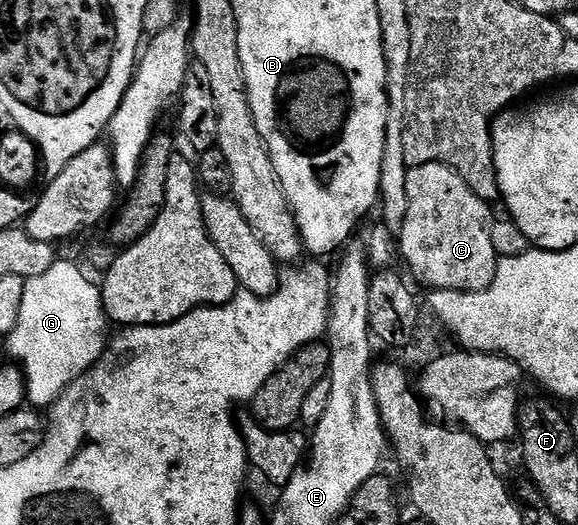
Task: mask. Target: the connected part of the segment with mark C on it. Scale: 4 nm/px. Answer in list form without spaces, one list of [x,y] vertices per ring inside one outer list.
[[[419,164],[412,167],[407,176],[407,216],[401,221],[399,231],[399,254],[405,257],[409,270],[433,290],[486,290],[495,280],[498,257],[491,244],[491,228],[495,221],[490,203],[485,202],[466,184],[465,178],[459,176],[450,166]]]

